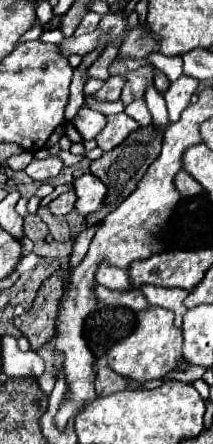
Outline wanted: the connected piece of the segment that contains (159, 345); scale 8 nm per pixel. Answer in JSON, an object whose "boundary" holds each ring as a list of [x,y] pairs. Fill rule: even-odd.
{"boundary":[[[151,308],[137,314],[139,322],[131,336],[117,342],[109,354],[107,354],[107,366],[115,370],[117,374],[137,380],[137,382],[149,382],[149,380],[161,380],[171,370],[175,370],[185,358],[183,358],[183,332],[175,328],[173,324],[173,312],[165,308]]]}

